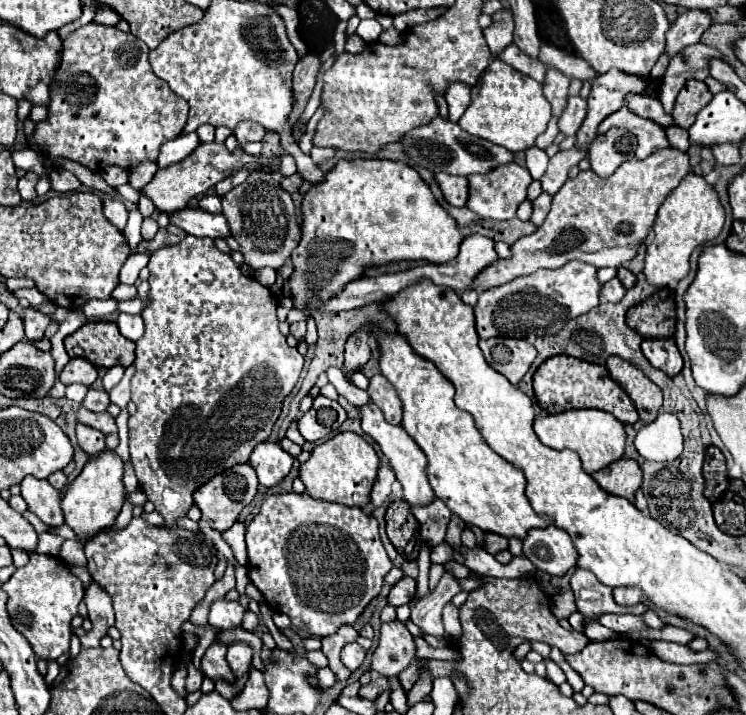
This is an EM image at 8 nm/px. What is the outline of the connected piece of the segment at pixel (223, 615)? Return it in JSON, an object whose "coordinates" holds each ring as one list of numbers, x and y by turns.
{"coordinates":[[222,597,222,599,216,599,210,605,208,623,218,627,218,629,222,629,222,631,232,629,232,627,240,627,244,611,246,609,238,601,228,601,226,597]]}

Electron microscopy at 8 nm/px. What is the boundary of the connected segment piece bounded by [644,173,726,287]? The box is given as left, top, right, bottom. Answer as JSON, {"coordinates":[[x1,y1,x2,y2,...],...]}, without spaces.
{"coordinates":[[688,173,684,181,660,205,654,223,654,241,648,245,644,273,656,287,674,285,690,271,690,255,696,247,716,239,724,227,724,207,712,185,702,175]]}

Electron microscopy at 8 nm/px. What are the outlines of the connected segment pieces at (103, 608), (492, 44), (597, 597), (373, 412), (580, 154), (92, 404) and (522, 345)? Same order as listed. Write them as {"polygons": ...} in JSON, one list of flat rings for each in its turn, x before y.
{"polygons":[[[92,583,86,589,84,601,88,607,88,619,94,627,82,637,82,647,98,647,100,639,112,627,112,599,100,585]],[[500,11,498,17,500,18,493,18,492,25,483,31,492,57,498,57,512,43,512,29,514,29,512,15,508,11]],[[578,567,570,577,570,585,576,595,578,611,582,611,584,617,598,617,602,613,641,615,648,610,643,603,632,607,616,605,616,601,612,599,612,587,600,583,588,569]],[[368,403,366,407,360,407,360,415,362,415,362,429,366,435,370,435,382,449,382,453,390,459,390,465,394,467,396,471,396,479,402,483,404,487,404,499,412,505,412,507,418,507,418,505,428,505,434,501,434,491,428,483,428,475,426,475,426,455,424,451,416,445,416,441,406,433,404,427,400,425,390,425,386,423,382,411,374,405,374,403]],[[568,149,568,151,560,151,556,153,550,163,548,163,548,169,546,173,540,177,540,183,542,183,542,191,548,193,548,195,556,195,560,191,560,187,566,183,568,179,568,169,572,165,578,165,580,159,584,159,588,155,588,149]],[[88,389,88,395,82,403,86,409,90,411,106,411,108,405,110,405,110,399,108,399,108,393,106,391,98,391,98,389]],[[492,337,480,341,480,349,488,365,502,373,512,385,526,375,532,361,536,359,536,347,528,339]]]}

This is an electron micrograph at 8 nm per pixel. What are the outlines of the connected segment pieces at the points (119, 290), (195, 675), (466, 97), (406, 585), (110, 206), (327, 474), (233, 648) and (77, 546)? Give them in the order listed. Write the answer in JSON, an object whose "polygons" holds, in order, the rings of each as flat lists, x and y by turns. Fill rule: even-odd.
{"polygons":[[[116,285,116,291,112,293,112,299,116,301,128,301,128,299,134,299,136,297,136,285]],[[190,663,188,665,188,681,186,681,186,693,194,693,198,691,202,685,202,673]],[[452,83,446,93,446,103,450,109,450,121,458,123,458,119,470,105,470,87,466,87,462,83,456,83,456,85]],[[404,577,400,583,396,583,388,595,390,605,408,605,416,595,416,581,412,577]],[[106,197,104,199,104,215,120,229,124,231,126,221,128,221,128,211,124,207,124,203,118,197]],[[338,433,318,445,310,459,300,465,300,479,306,485,308,495,318,501,332,501,364,509,370,503,370,491,376,481,378,467,380,459,370,443,356,433]],[[234,641,228,645,228,663,234,675,242,677,252,667,252,657,254,657,254,649,248,643]],[[66,539,60,547,60,557,68,563,68,565,86,565,86,557,84,557,84,545,76,539]]]}

